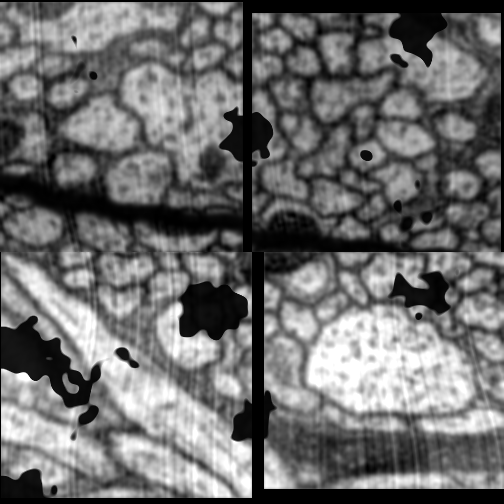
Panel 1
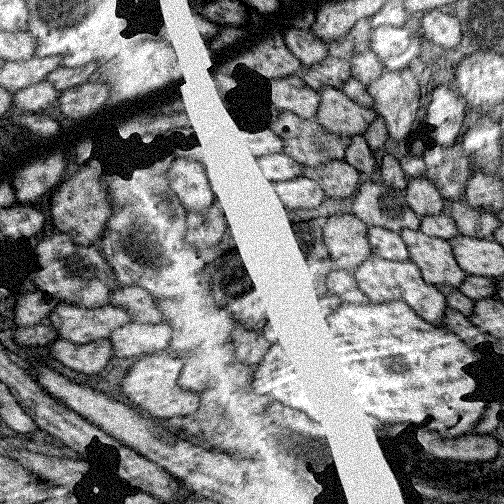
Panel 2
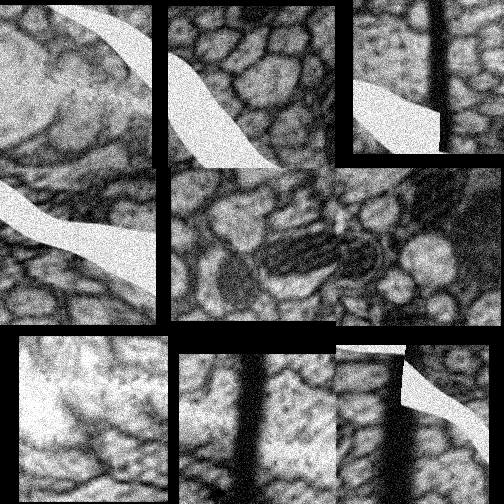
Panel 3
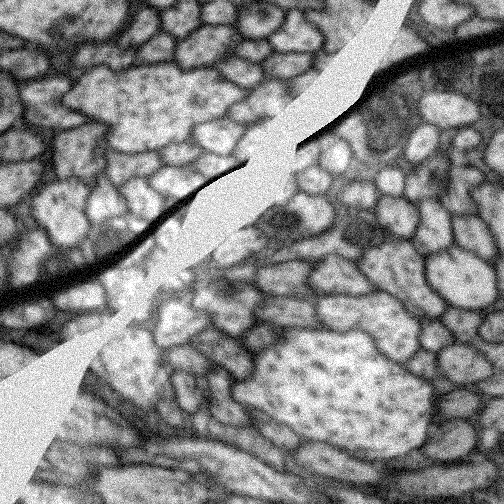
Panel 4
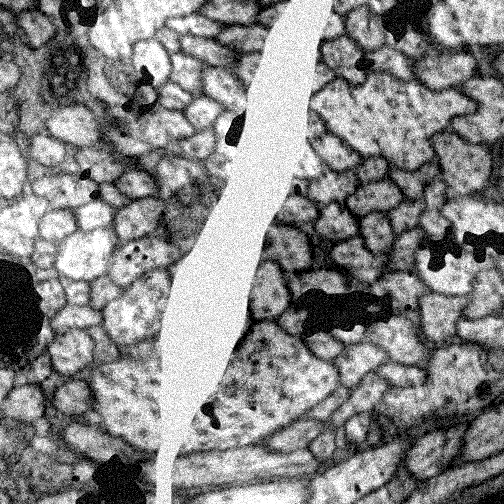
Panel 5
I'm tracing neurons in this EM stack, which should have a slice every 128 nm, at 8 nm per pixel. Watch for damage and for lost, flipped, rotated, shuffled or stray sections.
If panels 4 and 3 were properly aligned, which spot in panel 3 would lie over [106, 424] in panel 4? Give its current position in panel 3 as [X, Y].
[127, 446]

